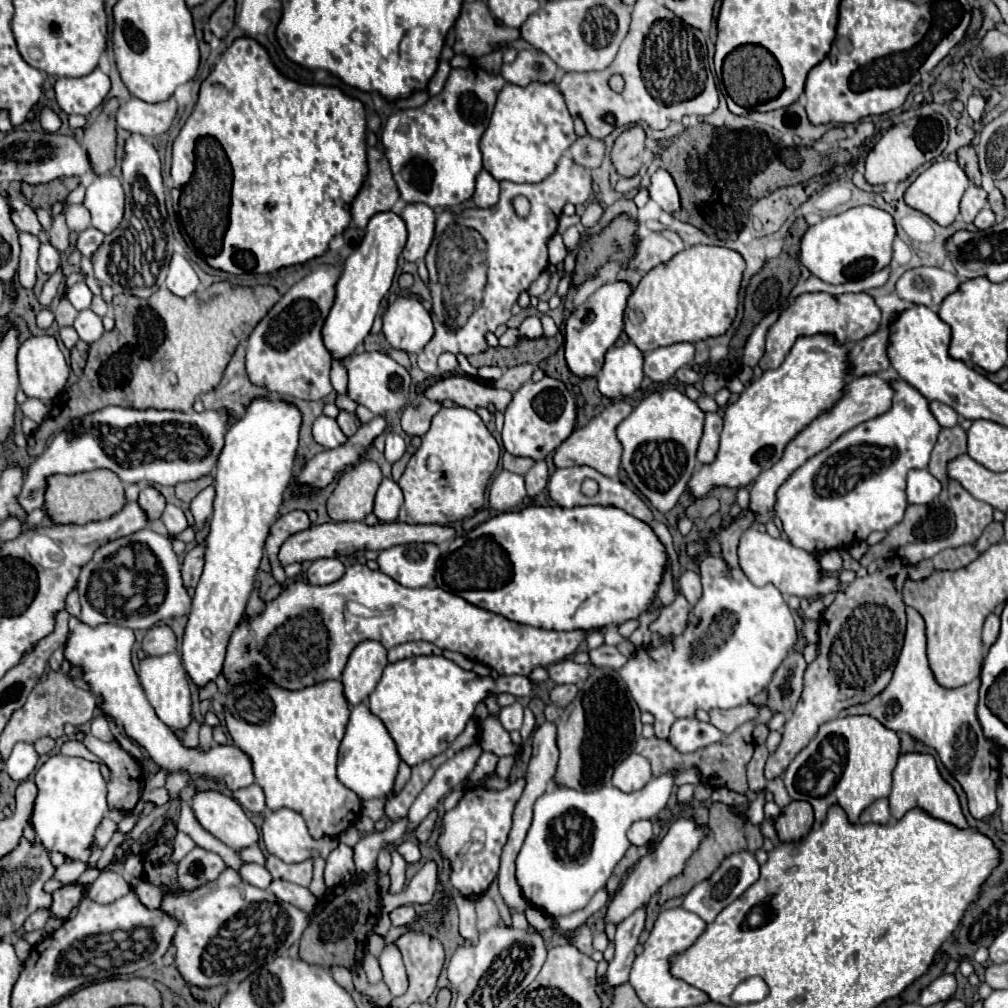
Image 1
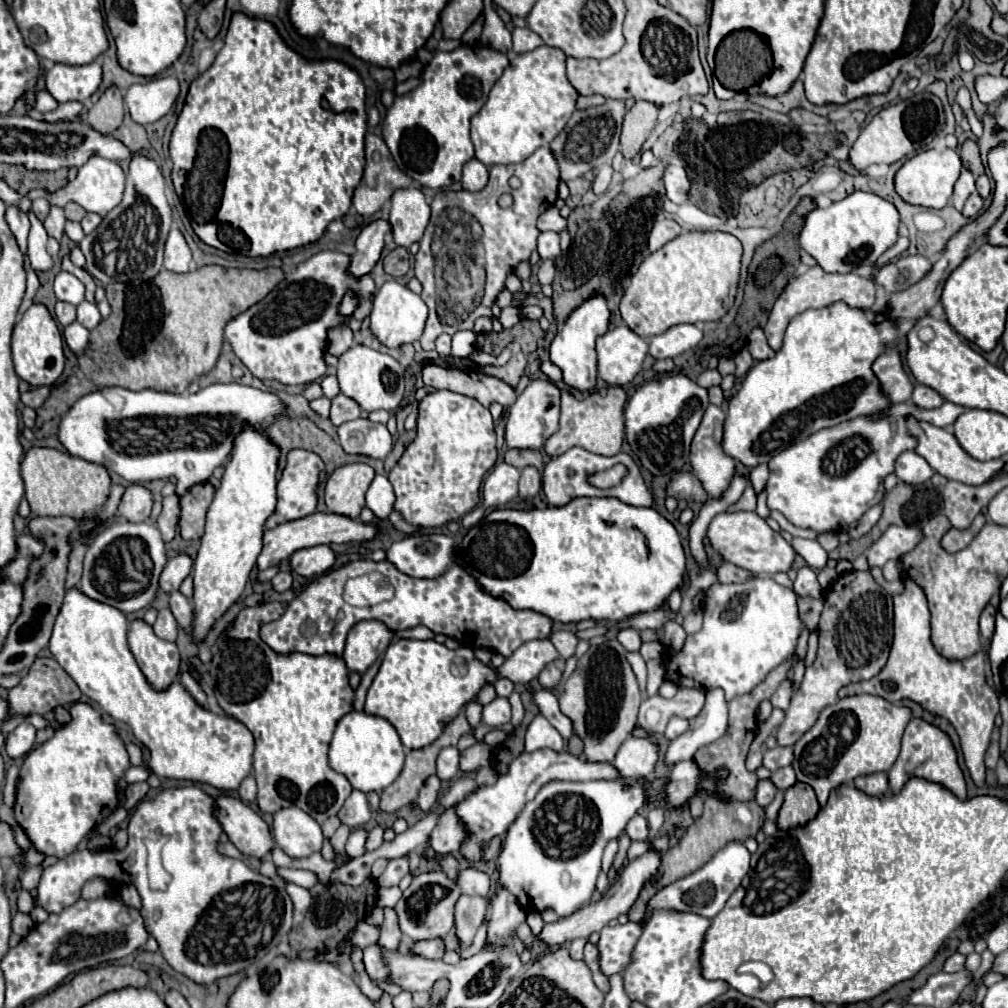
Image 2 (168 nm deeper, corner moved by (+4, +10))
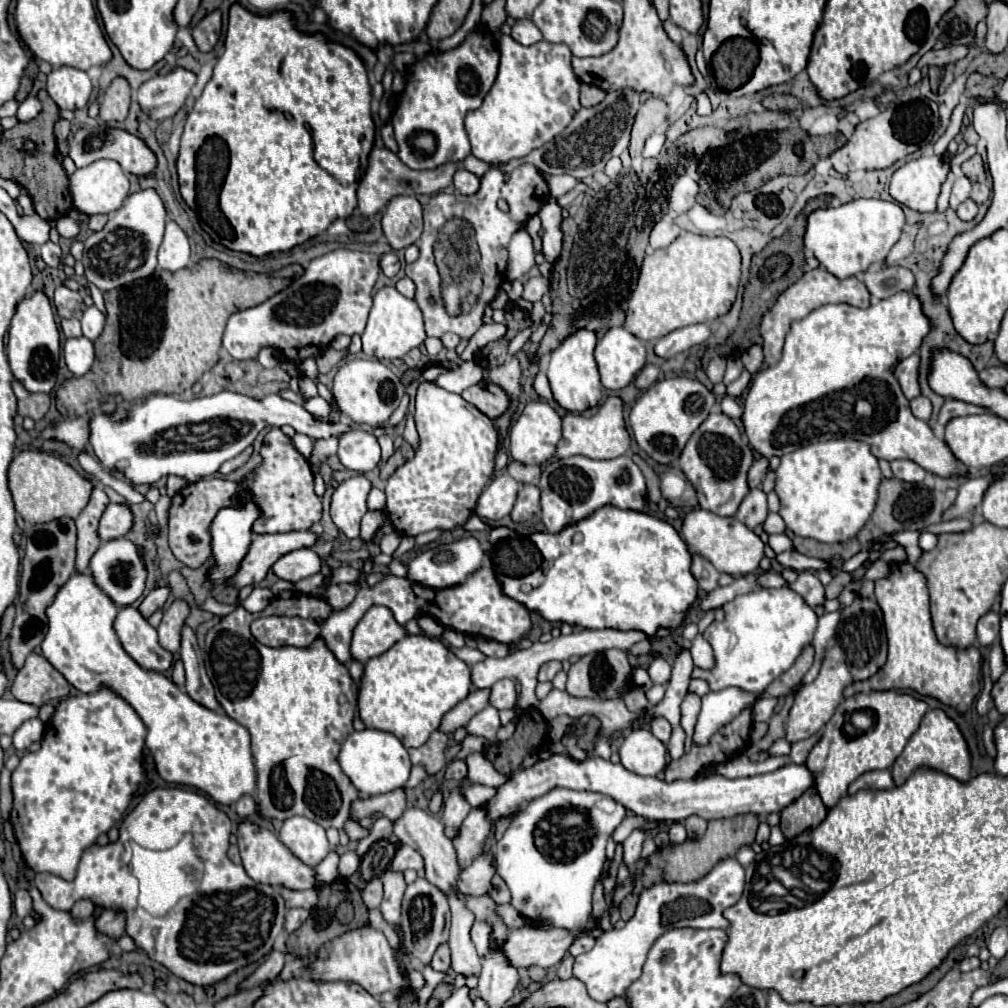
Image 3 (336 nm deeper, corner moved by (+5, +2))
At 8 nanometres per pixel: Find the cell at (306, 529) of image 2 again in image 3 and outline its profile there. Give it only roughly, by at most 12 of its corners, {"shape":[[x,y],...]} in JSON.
{"shape":[[312,530],[254,536],[226,584],[258,586],[280,556],[310,548]]}

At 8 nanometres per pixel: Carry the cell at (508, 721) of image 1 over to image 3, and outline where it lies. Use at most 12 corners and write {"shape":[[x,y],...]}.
{"shape":[[494,706],[478,712],[466,726],[472,736],[496,740],[500,728]]}

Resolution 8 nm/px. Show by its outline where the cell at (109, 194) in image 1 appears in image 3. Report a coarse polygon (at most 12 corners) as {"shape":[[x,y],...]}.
{"shape":[[114,160],[70,176],[74,206],[88,216],[118,210],[130,182]]}

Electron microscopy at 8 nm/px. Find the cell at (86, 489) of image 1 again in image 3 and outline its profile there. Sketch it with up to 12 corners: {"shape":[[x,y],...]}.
{"shape":[[38,450],[16,454],[8,488],[28,524],[76,518],[92,484]]}

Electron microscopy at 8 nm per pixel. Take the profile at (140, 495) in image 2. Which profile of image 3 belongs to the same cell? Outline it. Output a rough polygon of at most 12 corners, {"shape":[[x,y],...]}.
{"shape":[[108,504],[98,524],[102,542],[132,528],[128,506]]}

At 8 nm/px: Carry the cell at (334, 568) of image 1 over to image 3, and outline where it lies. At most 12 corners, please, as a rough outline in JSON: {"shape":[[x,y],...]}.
{"shape":[[298,548],[278,558],[272,572],[296,584],[320,572],[320,556]]}

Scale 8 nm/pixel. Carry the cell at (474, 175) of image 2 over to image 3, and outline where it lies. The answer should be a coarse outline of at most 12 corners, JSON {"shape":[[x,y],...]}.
{"shape":[[456,170],[454,188],[460,194],[476,194],[480,178],[468,170]]}

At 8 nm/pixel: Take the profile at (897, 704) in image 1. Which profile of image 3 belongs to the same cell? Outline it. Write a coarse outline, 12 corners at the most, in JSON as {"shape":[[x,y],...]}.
{"shape":[[910,562],[876,580],[888,660],[844,696],[912,688],[966,712],[976,646],[938,642],[926,576]]}

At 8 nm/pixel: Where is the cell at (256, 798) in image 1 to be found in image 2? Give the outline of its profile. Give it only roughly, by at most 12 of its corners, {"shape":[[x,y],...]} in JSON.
{"shape":[[253,774],[241,782],[237,792],[243,802],[257,798]]}

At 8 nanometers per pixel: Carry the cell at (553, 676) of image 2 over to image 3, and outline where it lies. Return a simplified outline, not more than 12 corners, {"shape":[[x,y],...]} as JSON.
{"shape":[[546,662],[538,672],[540,682],[550,682],[562,670],[560,662]]}

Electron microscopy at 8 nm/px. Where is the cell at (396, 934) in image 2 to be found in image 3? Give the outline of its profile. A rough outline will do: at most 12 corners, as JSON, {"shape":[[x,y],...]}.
{"shape":[[386,870],[382,876],[386,922],[400,922],[404,874]]}

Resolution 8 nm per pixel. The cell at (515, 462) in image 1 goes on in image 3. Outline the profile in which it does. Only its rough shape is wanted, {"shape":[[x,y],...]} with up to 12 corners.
{"shape":[[510,462],[506,472],[522,484],[540,482],[540,466]]}

